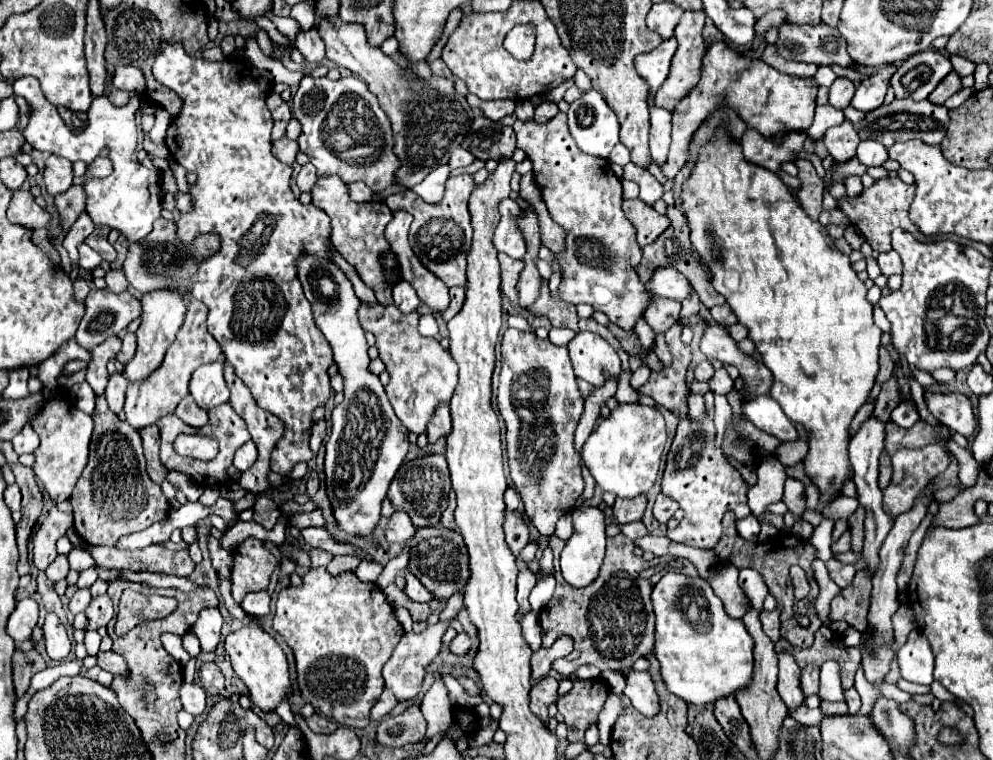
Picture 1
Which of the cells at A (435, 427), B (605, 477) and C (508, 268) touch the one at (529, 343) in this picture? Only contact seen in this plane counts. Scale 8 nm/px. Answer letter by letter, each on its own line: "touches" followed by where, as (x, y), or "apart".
A: apart
B: touches (581, 458)
C: apart

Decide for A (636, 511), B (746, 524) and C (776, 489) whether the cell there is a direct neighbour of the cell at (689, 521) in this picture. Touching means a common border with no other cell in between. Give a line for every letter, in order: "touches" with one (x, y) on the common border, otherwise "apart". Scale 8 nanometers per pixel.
A: apart
B: touches (743, 516)
C: touches (747, 500)

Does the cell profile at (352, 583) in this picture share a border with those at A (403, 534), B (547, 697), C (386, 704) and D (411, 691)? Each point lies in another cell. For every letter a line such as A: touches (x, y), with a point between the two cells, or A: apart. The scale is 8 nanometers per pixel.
A: apart
B: apart
C: touches (374, 705)
D: touches (388, 660)

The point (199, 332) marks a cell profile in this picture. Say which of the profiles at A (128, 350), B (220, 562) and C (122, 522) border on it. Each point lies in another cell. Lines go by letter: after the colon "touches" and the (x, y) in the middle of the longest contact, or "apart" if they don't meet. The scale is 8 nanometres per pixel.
A: apart
B: apart
C: touches (132, 425)

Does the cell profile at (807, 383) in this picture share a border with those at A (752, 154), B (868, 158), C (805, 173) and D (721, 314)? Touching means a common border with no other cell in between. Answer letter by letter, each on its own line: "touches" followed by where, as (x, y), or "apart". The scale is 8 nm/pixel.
A: touches (751, 162)
B: apart
C: touches (802, 209)
D: touches (732, 311)

